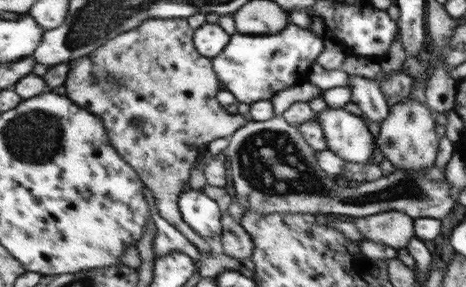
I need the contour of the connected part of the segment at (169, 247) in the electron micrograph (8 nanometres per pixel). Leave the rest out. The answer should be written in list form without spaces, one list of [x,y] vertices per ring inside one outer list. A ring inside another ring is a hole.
[[[147,185],[143,186],[143,193],[145,193],[145,199],[151,207],[151,219],[156,227],[151,244],[154,258],[165,257],[174,251],[180,251],[190,255],[195,260],[195,265],[199,266],[200,259],[202,259],[199,248],[184,233],[181,233],[174,225],[159,215],[153,193]]]

